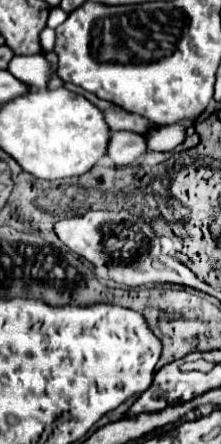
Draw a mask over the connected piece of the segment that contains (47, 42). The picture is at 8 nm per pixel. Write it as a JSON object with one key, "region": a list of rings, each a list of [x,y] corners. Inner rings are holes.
{"region":[[[46,27],[42,33],[40,33],[40,45],[42,45],[42,53],[48,53],[54,49],[54,29]]]}

